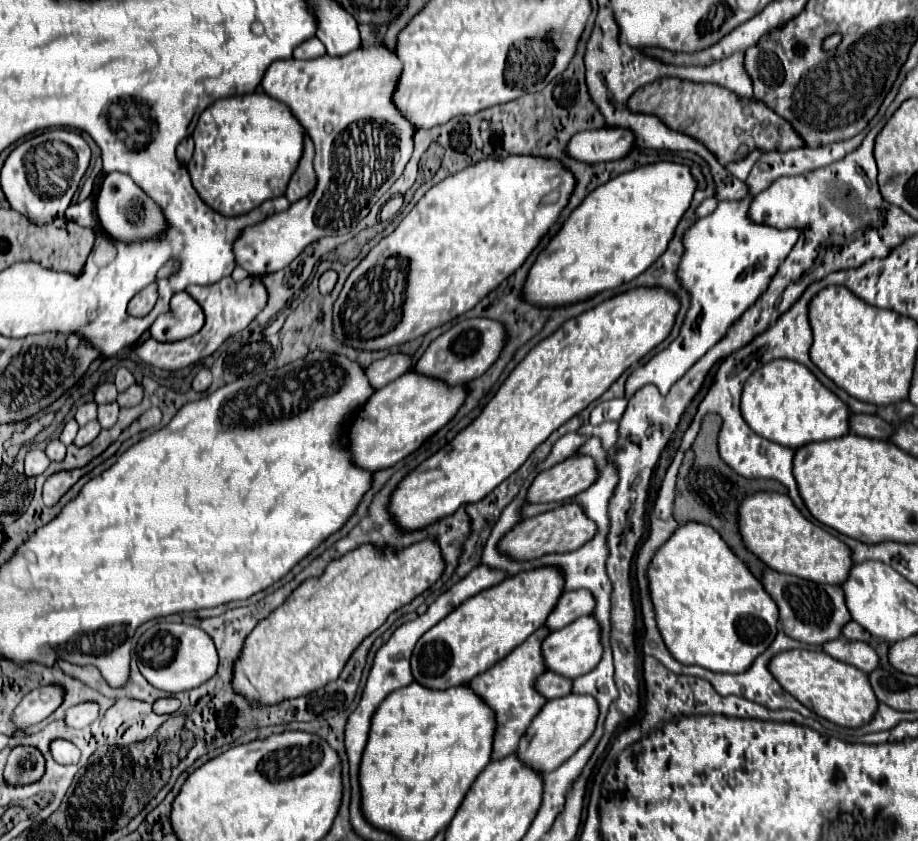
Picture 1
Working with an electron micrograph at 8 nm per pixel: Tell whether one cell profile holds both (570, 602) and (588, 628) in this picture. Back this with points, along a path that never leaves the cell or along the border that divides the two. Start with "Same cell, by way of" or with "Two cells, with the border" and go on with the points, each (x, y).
Two cells, with the border (550, 632), (557, 631), (558, 629), (564, 628), (565, 626), (572, 624), (575, 620), (577, 620), (577, 618), (582, 618), (583, 616), (590, 615)

